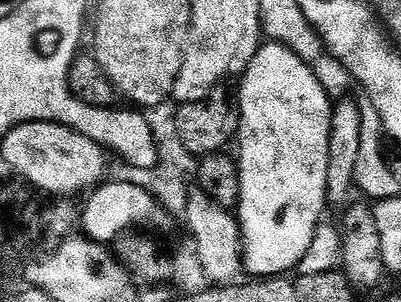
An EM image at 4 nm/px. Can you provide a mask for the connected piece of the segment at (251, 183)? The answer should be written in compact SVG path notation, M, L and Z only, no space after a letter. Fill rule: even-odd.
M266 42L261 48L255 53L255 57L251 61L251 65L247 65L247 69L245 70L245 74L240 76L239 83L241 83L241 87L239 86L239 102L241 105L241 129L237 133L236 142L238 144L241 143L241 155L239 154L239 166L241 168L241 201L237 204L235 208L235 216L237 218L237 222L239 222L241 227L241 239L242 239L242 249L244 251L244 270L246 272L249 271L250 276L253 277L281 277L286 273L289 273L289 270L293 271L297 269L300 265L300 262L303 261L304 255L307 253L308 249L311 248L312 238L315 237L316 229L323 223L323 217L321 214L324 213L325 207L327 208L327 200L325 194L327 193L327 149L329 148L329 138L331 137L331 117L333 116L333 108L334 104L331 102L329 95L323 89L323 85L319 81L319 77L315 77L315 73L313 72L312 66L310 64L305 63L300 59L299 56L295 54L291 49L285 47L281 43L275 42Z

